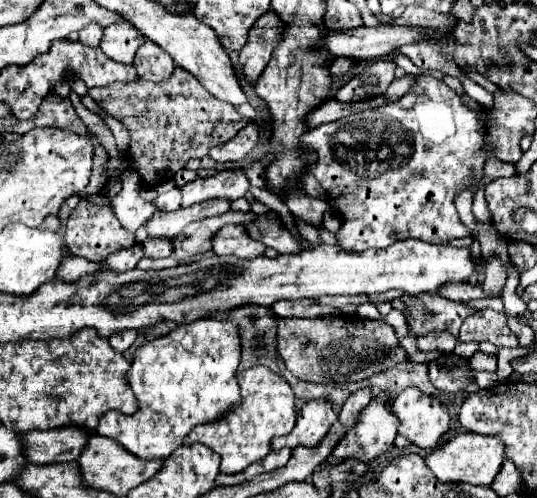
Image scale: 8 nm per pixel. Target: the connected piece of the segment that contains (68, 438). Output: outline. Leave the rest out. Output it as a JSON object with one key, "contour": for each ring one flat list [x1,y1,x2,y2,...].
{"contour":[[53,428,53,430,31,430,27,434,23,434,21,442,23,442,23,456,27,460,27,464,51,464,51,462,73,462,79,458,81,450,85,448,87,436,91,436,91,432,81,432,81,428]]}

